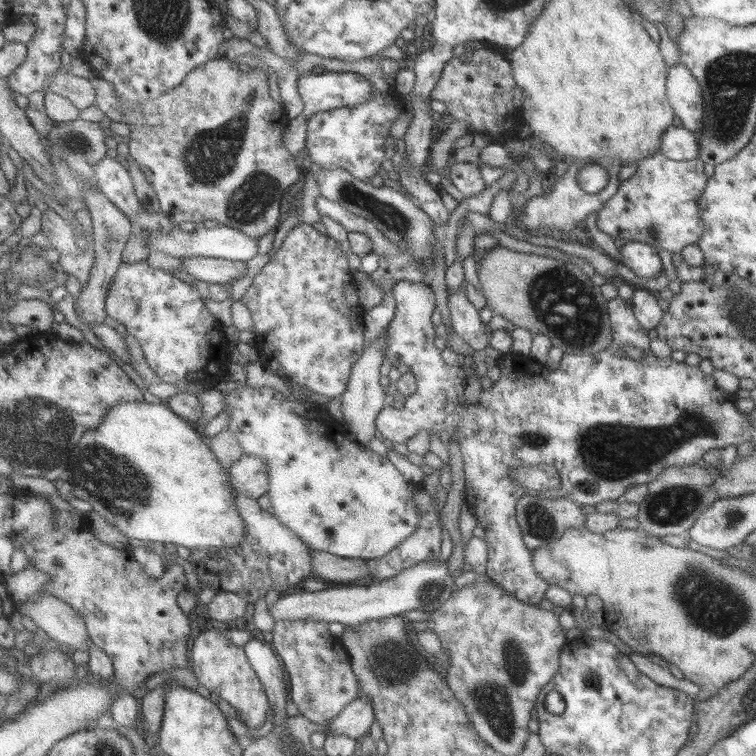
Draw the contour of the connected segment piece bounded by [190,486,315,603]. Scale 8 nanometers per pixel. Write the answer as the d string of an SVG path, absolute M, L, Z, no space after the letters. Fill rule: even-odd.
M237 486L234 494L237 510L247 526L247 535L243 543L223 550L192 551L190 562L196 567L198 579L207 587L241 594L248 602L254 603L267 596L271 588L282 594L289 590L289 586L301 584L315 575L313 549L308 543L289 526L285 526L271 510L263 510L256 499L246 495Z

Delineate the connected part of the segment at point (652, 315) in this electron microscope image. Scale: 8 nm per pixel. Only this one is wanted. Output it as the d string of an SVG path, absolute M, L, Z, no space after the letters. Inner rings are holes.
M635 287L629 304L639 327L646 331L654 329L663 316L664 306L657 298L656 293L645 288Z

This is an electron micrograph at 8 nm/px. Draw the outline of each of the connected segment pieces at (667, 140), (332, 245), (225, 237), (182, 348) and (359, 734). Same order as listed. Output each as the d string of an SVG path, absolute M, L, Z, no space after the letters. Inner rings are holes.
M669 125L661 135L659 151L674 161L699 158L699 142L696 135L682 126Z
M299 224L289 232L282 248L256 274L242 299L253 312L258 362L279 376L308 388L315 396L335 398L345 394L352 369L366 350L363 324L366 308L360 303L360 290L349 266L351 261L347 261L345 255L335 238L321 234L311 224Z
M219 224L209 229L202 225L193 232L183 232L177 225L169 235L160 234L158 231L145 230L146 232L150 232L150 244L148 248L150 248L152 252L160 251L166 256L175 257L179 260L182 258L205 256L233 261L239 260L246 263L248 260L251 260L251 258L255 258L255 256L258 255L257 252L259 252L259 240L231 226Z
M145 261L137 264L124 263L110 287L106 311L112 323L131 332L141 342L148 364L160 376L160 380L176 385L183 380L197 382L197 378L205 378L209 374L225 376L223 372L231 364L226 328L209 311L209 307L205 305L205 297L204 290L198 290L193 284L175 278L170 271L153 268Z
M359 698L351 702L338 718L335 718L328 726L328 735L349 736L357 740L363 740L370 734L371 726L377 721L374 703L369 698Z

